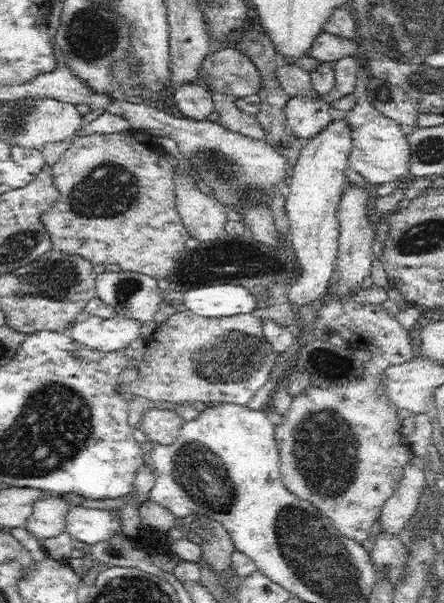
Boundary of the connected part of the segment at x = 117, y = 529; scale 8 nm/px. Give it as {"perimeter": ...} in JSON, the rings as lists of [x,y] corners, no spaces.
{"perimeter":[[[82,505],[70,507],[66,517],[65,531],[70,534],[71,538],[86,542],[89,546],[111,539],[114,535],[122,534],[124,537],[128,537],[122,532],[121,518],[118,510],[85,508]]]}

